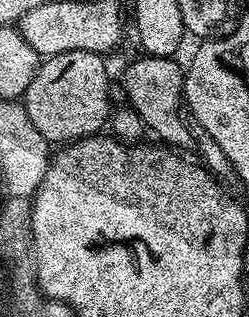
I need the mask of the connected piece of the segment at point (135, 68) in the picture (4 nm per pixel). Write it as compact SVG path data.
M140 54L125 70L122 83L128 95L128 104L140 116L145 129L152 131L153 128L156 131L156 136L160 139L157 141L163 142L173 150L192 150L196 147L196 140L192 136L191 127L187 123L184 125L185 113L182 111L185 69L178 61L179 59L171 56Z

